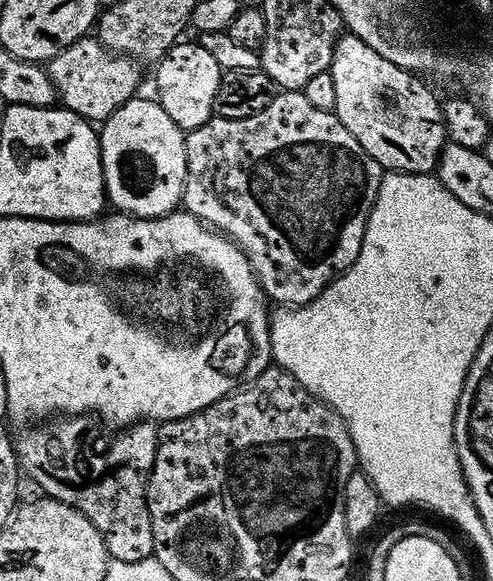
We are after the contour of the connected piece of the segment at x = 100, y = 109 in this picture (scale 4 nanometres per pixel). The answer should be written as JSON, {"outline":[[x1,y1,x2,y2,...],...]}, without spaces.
{"outline":[[88,38,78,46,73,46,68,50,60,52,54,60,46,64,45,70,51,79,52,85,55,87,58,95,61,97,62,106,73,111,79,117,85,117,88,121,95,125,101,125,111,120,117,109,131,99,129,94,129,77,125,73,117,72,116,65,111,62,113,53,109,49,106,42,97,43,96,38]]}

